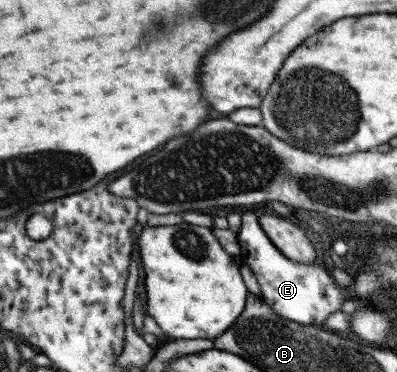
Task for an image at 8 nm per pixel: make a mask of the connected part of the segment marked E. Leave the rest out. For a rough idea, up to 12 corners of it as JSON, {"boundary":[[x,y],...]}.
{"boundary":[[241,215],[239,260],[283,318],[323,326],[351,298],[316,263],[294,263]]}

